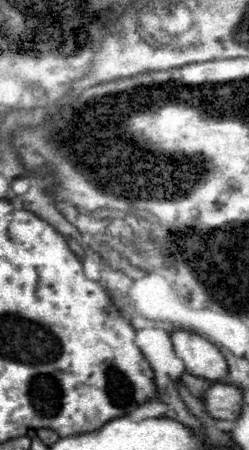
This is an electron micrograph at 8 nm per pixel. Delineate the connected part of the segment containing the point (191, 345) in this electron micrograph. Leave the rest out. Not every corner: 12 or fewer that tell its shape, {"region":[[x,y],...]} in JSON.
{"region":[[190,330],[170,334],[176,356],[194,376],[222,382],[222,352]]}

